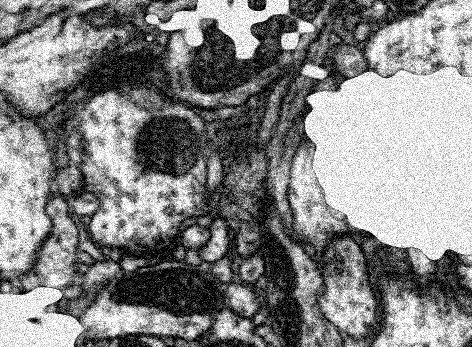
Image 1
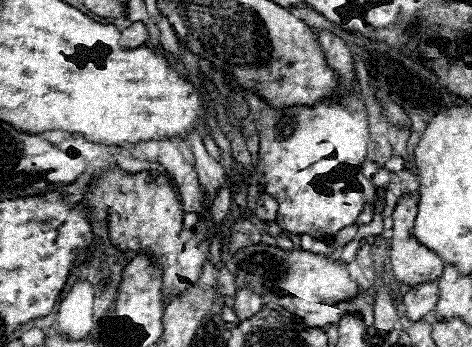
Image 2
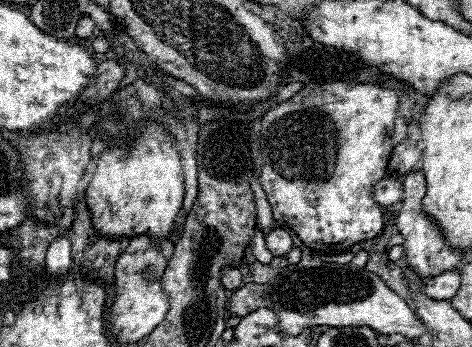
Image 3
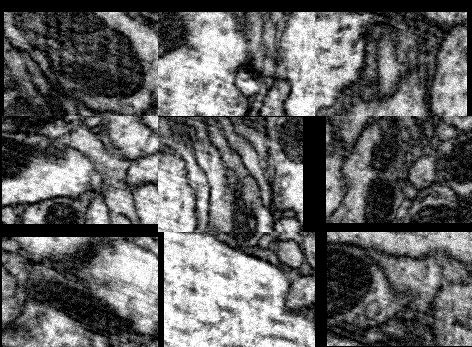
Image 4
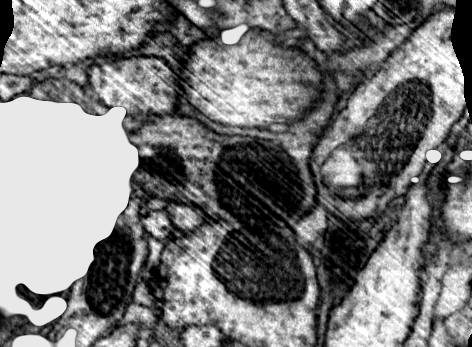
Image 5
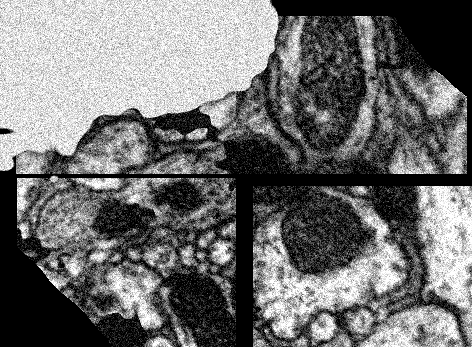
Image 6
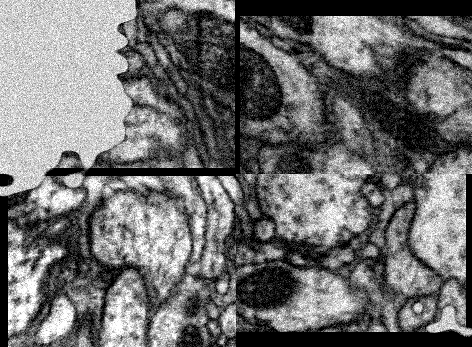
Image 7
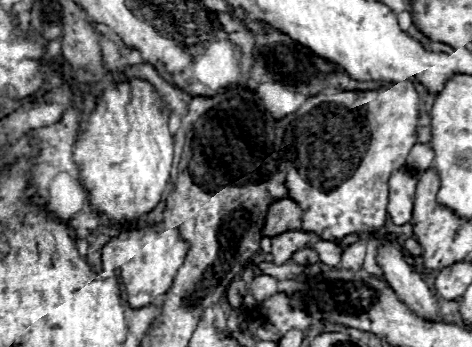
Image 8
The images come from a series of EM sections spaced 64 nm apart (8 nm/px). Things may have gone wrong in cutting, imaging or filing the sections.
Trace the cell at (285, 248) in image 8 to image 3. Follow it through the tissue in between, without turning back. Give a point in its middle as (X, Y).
(280, 243)

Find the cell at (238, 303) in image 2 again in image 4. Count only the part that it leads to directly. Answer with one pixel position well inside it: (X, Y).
(423, 173)

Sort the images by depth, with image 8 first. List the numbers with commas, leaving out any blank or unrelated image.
8, 5, 6, 3, 1, 4, 7, 2

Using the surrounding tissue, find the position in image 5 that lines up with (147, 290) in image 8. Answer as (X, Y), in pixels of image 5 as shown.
(109, 86)

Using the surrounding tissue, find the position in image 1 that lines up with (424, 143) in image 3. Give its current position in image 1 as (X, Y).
(47, 162)

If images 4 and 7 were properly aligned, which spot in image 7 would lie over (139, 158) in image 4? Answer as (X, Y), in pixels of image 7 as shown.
(419, 291)

